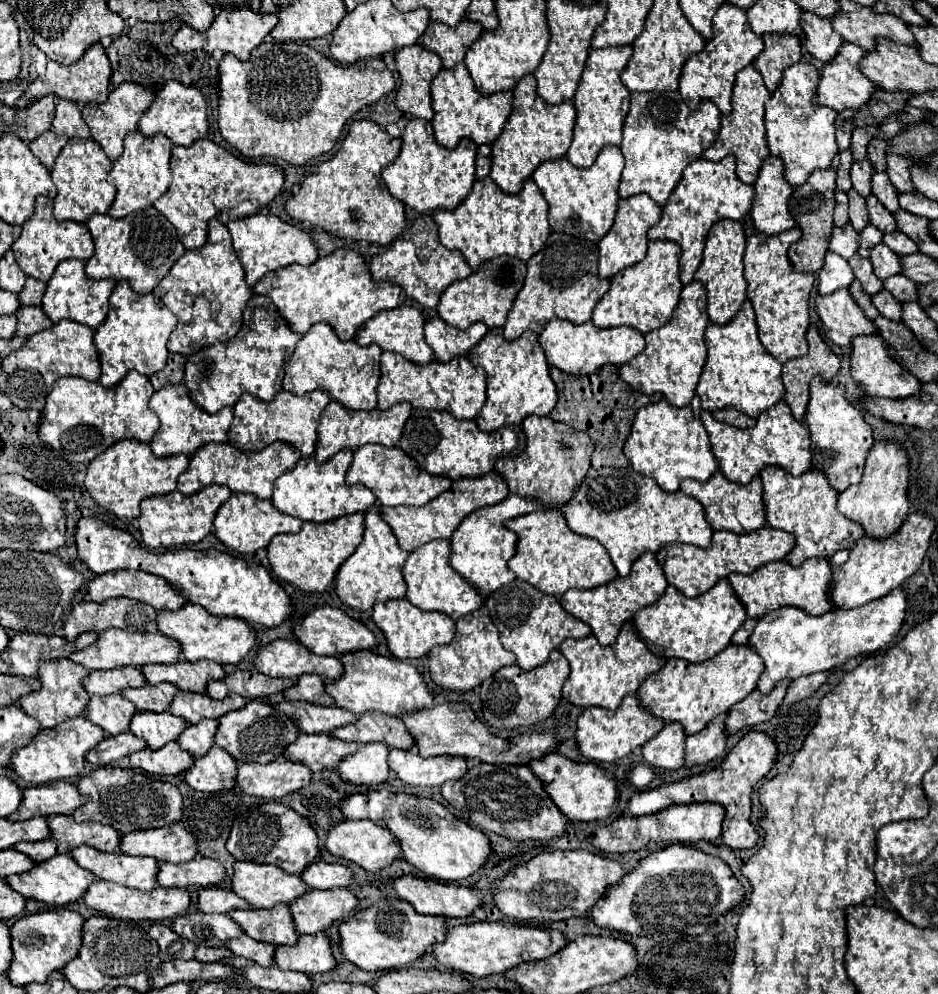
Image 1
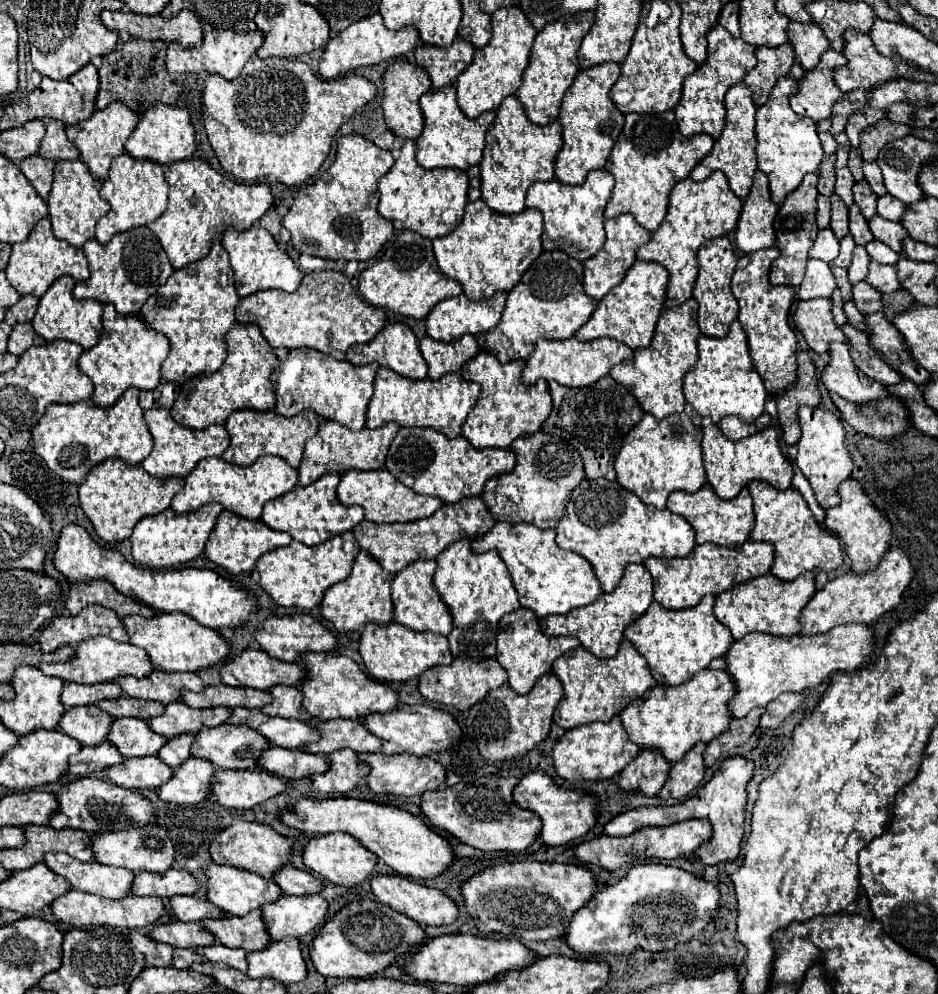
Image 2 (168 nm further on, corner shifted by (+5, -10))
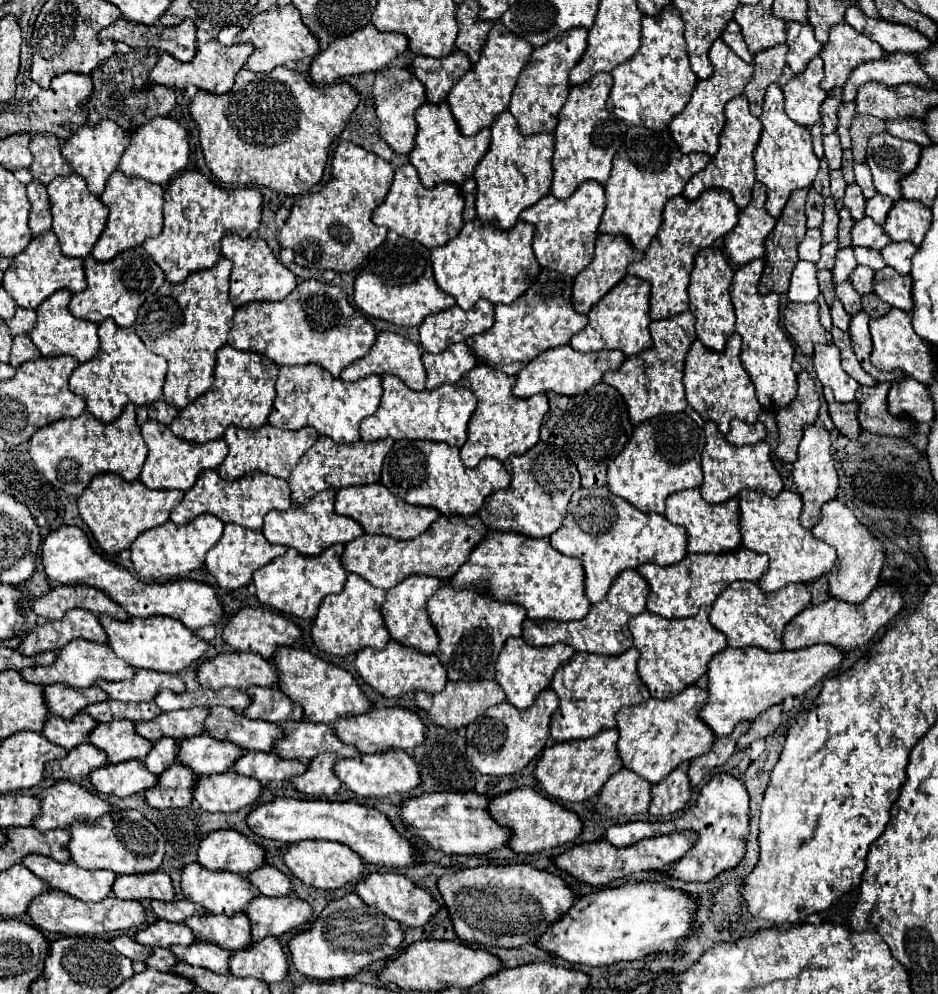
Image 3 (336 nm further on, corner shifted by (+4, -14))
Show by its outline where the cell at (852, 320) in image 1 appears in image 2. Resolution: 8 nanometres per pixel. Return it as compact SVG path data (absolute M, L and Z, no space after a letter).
M828 298L800 300L792 316L794 326L804 334L808 346L816 354L828 354L830 342L846 342L846 336L832 320L830 306Z

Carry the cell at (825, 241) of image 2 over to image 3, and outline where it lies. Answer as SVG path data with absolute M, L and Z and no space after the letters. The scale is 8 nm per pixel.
M807 230L803 244L799 244L799 258L817 262L821 258L821 244L819 230Z

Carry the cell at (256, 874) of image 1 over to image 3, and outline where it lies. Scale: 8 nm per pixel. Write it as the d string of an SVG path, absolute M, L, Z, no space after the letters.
M191 864L187 868L183 868L181 874L181 886L183 886L183 894L187 900L201 904L205 910L213 912L213 914L225 914L225 916L233 916L245 910L245 906L259 894L259 890L243 876L233 874L233 872L217 872L217 870L207 870L201 864Z

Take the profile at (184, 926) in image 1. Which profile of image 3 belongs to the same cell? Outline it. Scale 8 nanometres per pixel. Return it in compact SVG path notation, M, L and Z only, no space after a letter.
M157 920L149 924L147 928L135 934L135 940L151 948L171 948L177 944L189 946L197 942L191 928L187 928L187 924L171 924L167 920Z

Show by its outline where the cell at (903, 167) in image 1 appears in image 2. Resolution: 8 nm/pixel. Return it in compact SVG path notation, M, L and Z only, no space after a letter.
M862 162L862 172L864 172L866 182L870 184L870 190L876 196L886 194L886 188L884 188L884 182L882 182L882 172L880 172L880 168L878 168L876 162Z

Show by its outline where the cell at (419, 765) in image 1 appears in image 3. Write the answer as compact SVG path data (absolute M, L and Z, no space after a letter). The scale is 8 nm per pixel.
M387 750L381 754L363 754L359 758L341 758L335 764L335 774L339 780L359 796L389 796L389 794L403 794L421 784L421 770L413 756L403 750Z

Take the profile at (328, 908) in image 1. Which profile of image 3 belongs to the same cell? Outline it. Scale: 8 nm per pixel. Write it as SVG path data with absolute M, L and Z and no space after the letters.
M295 894L281 898L257 896L249 902L245 912L251 918L251 934L255 942L259 942L267 936L279 938L287 932L303 928L307 922L311 922L313 906Z

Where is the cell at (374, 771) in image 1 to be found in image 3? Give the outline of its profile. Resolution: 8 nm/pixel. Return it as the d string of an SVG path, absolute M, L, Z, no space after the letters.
M319 754L319 758L313 758L309 762L309 770L301 776L295 776L291 782L307 796L315 796L315 798L333 796L343 784L335 776L333 770L335 762L337 762L337 754Z

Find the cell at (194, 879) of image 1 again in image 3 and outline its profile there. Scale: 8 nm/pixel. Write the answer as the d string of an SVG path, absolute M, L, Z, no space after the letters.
M167 872L117 876L113 894L121 900L175 900L175 888Z

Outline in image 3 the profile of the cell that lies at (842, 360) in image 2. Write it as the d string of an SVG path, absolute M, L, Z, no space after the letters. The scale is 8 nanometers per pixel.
M819 344L815 346L813 354L815 364L815 376L823 386L829 386L835 394L837 402L855 402L855 394L861 388L857 380L853 380L843 368L841 368L841 356L839 348L835 344Z

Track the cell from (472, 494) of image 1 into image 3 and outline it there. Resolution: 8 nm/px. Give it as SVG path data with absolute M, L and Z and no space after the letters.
M477 514L471 516L439 516L433 526L429 526L419 538L413 540L395 540L389 536L371 536L363 534L353 542L345 544L343 552L343 566L347 572L355 572L365 578L369 584L389 590L391 586L399 584L409 574L427 574L437 576L441 580L451 578L459 566L465 562L467 554L475 548L479 538L487 534L487 526L481 522Z

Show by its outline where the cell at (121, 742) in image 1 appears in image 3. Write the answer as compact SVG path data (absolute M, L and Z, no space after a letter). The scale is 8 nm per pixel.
M85 742L73 748L67 758L53 760L47 764L47 776L55 780L73 780L81 782L85 776L89 776L93 770L107 766L107 754L93 744Z

